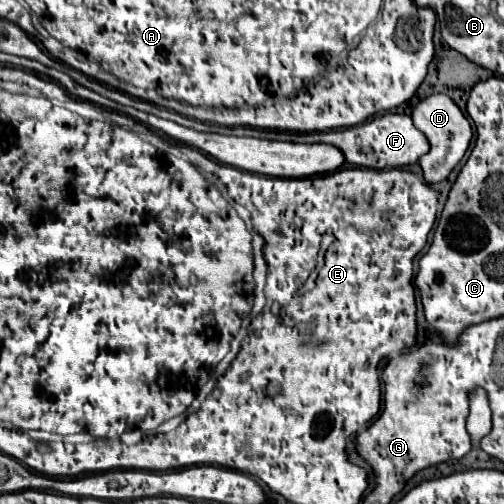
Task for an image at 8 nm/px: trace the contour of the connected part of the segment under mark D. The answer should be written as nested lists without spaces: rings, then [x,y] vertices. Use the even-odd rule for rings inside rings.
[[[442,93],[430,95],[430,97],[422,99],[422,101],[418,101],[414,105],[414,109],[412,109],[412,121],[430,141],[430,151],[424,157],[420,157],[420,167],[424,171],[424,179],[430,185],[438,183],[438,181],[446,179],[450,175],[450,171],[464,157],[464,153],[466,153],[466,149],[470,145],[470,139],[472,139],[472,125],[464,117],[460,107],[448,95],[442,95]]]

